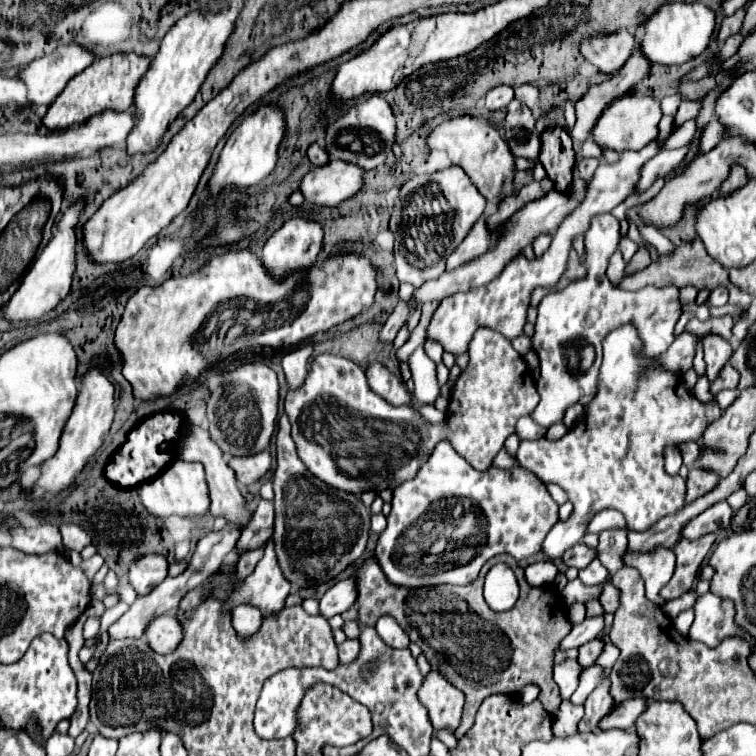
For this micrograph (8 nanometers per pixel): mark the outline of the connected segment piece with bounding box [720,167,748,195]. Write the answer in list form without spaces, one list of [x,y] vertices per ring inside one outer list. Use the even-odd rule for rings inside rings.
[[[734,167],[732,173],[730,173],[730,177],[722,183],[720,195],[730,195],[730,193],[734,193],[738,187],[744,187],[746,181],[748,181],[748,179],[746,179],[744,169],[742,169],[742,167]]]

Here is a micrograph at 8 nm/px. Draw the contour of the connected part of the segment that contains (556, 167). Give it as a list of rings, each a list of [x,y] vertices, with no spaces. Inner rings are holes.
[[[548,129],[542,133],[540,163],[548,171],[548,179],[554,183],[554,189],[566,193],[576,165],[576,153],[566,129]]]

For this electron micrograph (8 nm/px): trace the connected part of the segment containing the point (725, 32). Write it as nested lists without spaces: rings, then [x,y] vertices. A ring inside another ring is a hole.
[[[744,9],[736,11],[732,17],[726,17],[726,19],[722,21],[722,27],[720,27],[720,33],[718,33],[720,43],[722,43],[722,41],[726,41],[730,35],[738,33],[738,29],[742,27],[742,19],[744,19]]]

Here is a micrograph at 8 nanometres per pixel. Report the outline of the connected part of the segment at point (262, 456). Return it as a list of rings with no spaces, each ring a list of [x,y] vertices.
[[[262,451],[248,457],[234,457],[230,459],[230,467],[236,471],[242,485],[252,485],[272,469],[272,455],[270,451]]]

